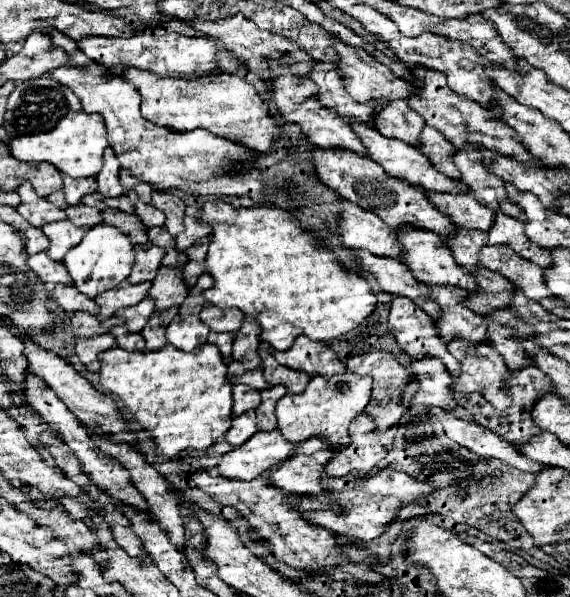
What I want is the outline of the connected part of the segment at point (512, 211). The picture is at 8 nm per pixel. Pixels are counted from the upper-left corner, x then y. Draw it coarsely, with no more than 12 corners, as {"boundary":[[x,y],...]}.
{"boundary":[[468,146],[452,156],[460,180],[478,202],[524,216],[506,200],[502,180],[480,164]]}

